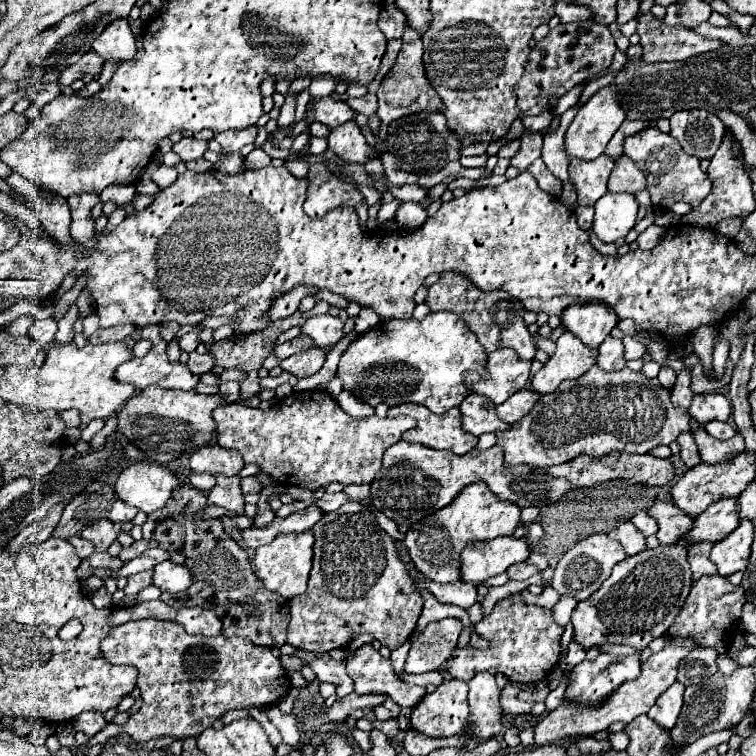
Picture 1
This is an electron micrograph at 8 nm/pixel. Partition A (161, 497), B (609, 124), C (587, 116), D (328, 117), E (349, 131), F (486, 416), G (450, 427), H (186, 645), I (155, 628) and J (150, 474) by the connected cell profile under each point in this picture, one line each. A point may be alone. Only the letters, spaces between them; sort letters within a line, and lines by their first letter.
A J
B C
D
E
F
G
H I

